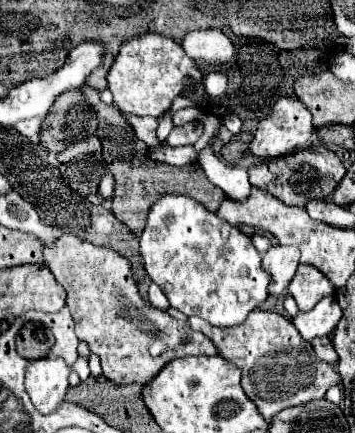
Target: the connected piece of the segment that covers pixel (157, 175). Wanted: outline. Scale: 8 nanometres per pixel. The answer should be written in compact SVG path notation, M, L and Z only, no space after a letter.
M86 85L86 87L82 87L82 91L86 95L86 101L90 105L94 105L94 109L96 109L98 125L100 125L98 139L102 141L102 155L104 155L104 161L116 181L114 183L114 197L112 197L112 213L118 221L128 225L132 233L140 235L142 225L146 223L146 209L150 209L150 205L154 203L154 197L160 197L162 193L188 195L188 197L196 199L198 203L210 207L210 211L216 211L220 207L220 203L224 201L224 191L220 187L212 185L200 167L174 167L174 171L158 169L160 163L150 159L148 145L136 137L126 115L118 107L102 103L100 93L96 89L90 89Z

